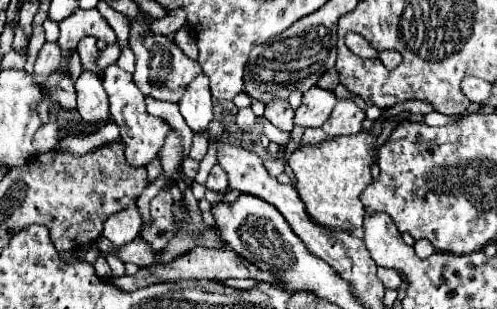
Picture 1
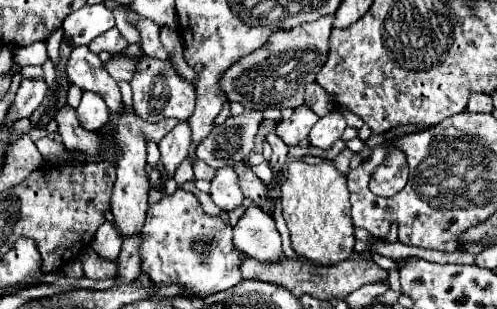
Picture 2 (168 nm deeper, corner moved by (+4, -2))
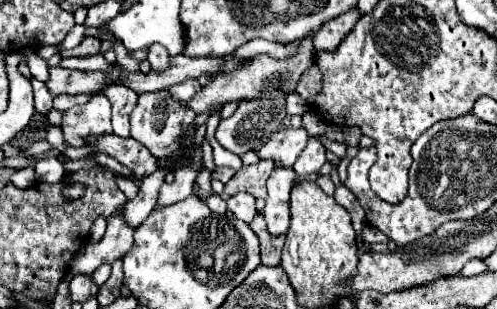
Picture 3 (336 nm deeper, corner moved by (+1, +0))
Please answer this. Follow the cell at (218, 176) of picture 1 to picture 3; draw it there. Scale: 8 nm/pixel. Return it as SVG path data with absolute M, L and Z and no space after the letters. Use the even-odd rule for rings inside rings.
M239 193L239 195L233 195L231 199L227 199L227 207L237 219L241 219L245 223L251 223L253 217L259 213L255 207L255 197L247 195L247 193Z

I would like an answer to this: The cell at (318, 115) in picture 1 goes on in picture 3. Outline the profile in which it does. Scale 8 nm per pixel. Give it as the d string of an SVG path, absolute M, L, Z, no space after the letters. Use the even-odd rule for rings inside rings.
M285 127L269 137L269 141L259 149L257 157L261 161L263 159L273 161L275 167L291 167L299 153L303 151L303 147L307 145L307 139L309 135L303 127L301 129Z

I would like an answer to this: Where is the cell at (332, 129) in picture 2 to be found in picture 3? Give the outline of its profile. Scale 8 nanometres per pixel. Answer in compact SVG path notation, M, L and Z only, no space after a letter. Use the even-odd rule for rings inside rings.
M307 145L303 149L303 153L297 157L293 171L299 181L305 181L313 173L317 173L323 163L325 163L325 147L323 145Z

